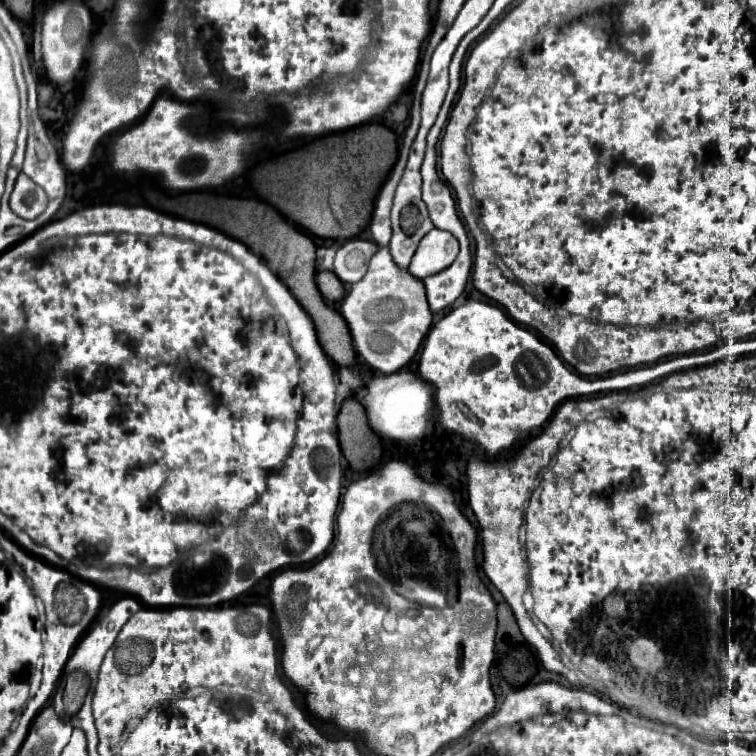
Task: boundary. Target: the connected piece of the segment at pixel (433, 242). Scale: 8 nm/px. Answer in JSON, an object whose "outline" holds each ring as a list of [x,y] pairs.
{"outline":[[[433,228],[421,242],[419,248],[411,260],[409,274],[425,280],[431,274],[437,274],[453,264],[453,260],[459,254],[459,242],[453,238],[453,234]]]}

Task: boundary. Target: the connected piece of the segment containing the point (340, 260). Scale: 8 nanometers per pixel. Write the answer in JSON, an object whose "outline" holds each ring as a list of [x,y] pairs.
{"outline":[[[349,240],[347,244],[343,244],[337,254],[335,254],[335,268],[333,272],[337,274],[337,278],[345,284],[355,284],[357,280],[361,280],[367,272],[367,264],[373,256],[373,252],[377,250],[377,244],[373,242],[365,242],[365,240]]]}

